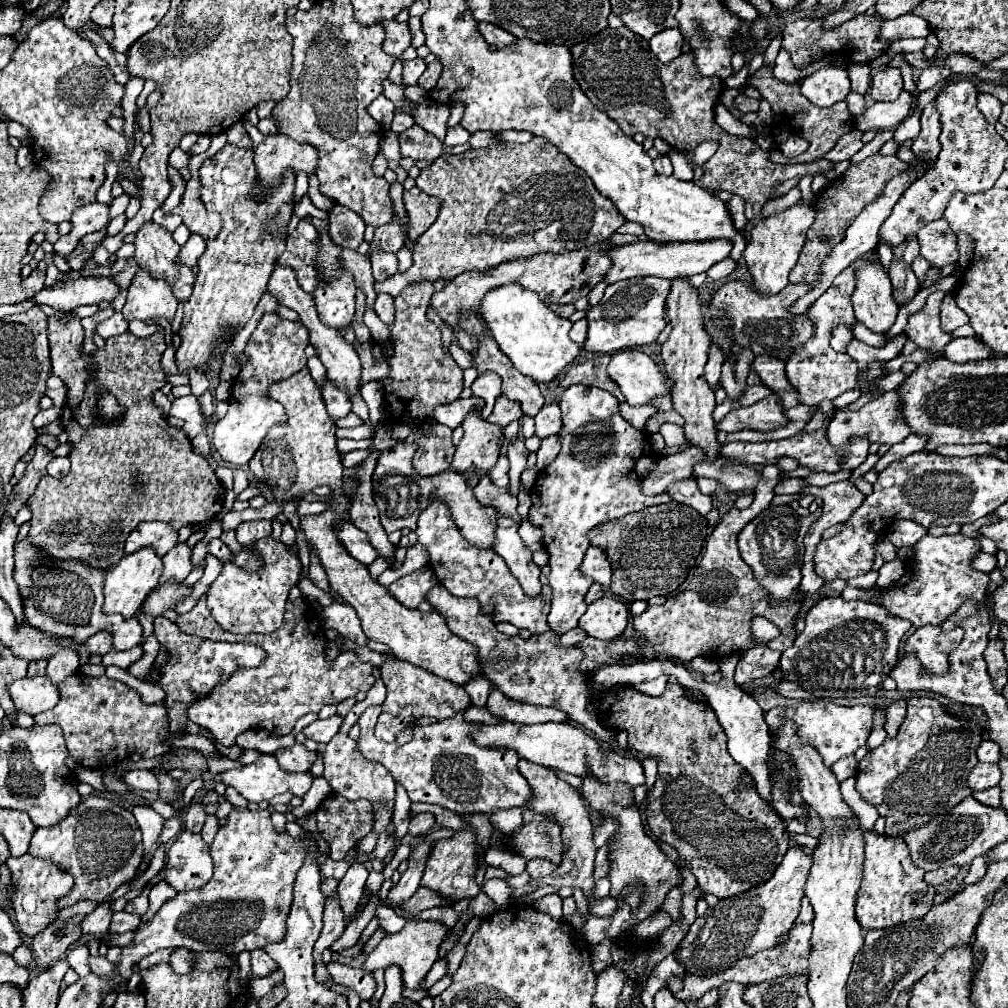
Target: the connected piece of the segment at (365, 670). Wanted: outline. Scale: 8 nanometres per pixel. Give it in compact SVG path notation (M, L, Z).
M201 597L189 613L179 615L175 621L185 633L213 639L213 641L251 641L267 649L267 661L257 669L239 669L227 685L213 689L209 697L197 701L191 709L191 721L209 729L223 747L233 747L237 735L247 729L265 729L271 735L291 733L295 721L305 713L319 713L327 703L341 703L343 699L355 697L359 691L369 691L375 683L373 665L363 663L355 651L341 651L335 661L325 657L325 631L319 619L307 611L305 599L291 597L283 625L269 635L235 635L219 627L209 615L205 597Z

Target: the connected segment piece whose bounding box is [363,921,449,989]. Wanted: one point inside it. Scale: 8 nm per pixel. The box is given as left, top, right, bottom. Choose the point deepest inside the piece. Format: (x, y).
(415, 948)

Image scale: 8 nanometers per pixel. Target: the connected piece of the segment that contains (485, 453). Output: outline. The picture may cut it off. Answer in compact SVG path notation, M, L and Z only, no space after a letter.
M477 409L465 417L461 427L465 435L457 445L451 467L459 473L467 473L469 469L489 471L499 459L503 427L483 419Z

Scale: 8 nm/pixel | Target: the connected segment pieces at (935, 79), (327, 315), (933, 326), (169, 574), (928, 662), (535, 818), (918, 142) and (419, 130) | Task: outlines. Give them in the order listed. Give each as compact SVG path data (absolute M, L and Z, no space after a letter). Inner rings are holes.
M929 67L921 73L919 81L917 81L917 91L925 91L931 89L935 83L939 83L941 79L945 79L947 75L951 75L949 69L937 69L937 67Z
M323 231L321 235L321 251L317 255L317 265L323 269L323 275L331 279L327 285L315 289L315 307L319 319L333 329L347 327L355 317L355 291L353 275L345 271L339 263L339 249L333 245L331 237Z
M933 291L927 297L925 307L919 313L911 315L905 327L905 333L911 337L917 349L933 355L941 355L947 341L951 341L951 335L939 327L939 305L943 297L943 291Z
M177 543L165 557L163 557L163 577L161 577L161 583L163 581L169 581L169 579L175 579L175 581L183 581L193 565L191 565L191 547L187 543Z
M925 625L917 629L905 643L905 653L915 655L929 675L949 673L949 653L959 647L965 631L953 629L951 633L941 633L939 627Z
M530 809L523 810L523 827L519 833L511 835L509 845L525 859L543 857L553 863L563 859L561 825L554 817L539 815Z
M929 103L923 109L921 115L921 131L917 135L917 139L911 145L911 151L923 161L927 163L927 167L933 167L939 155L939 113L935 113L935 107Z
M413 125L407 131L403 131L399 135L399 143L403 157L427 159L429 163L437 161L445 153L445 143L419 125Z

